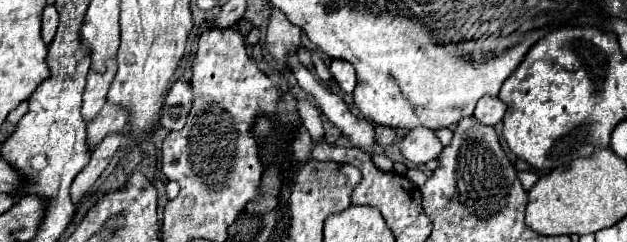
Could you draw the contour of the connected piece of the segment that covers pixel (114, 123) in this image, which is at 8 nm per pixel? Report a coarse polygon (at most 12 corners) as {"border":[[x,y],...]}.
{"border":[[104,105],[88,123],[94,149],[108,133],[124,131],[130,113]]}

